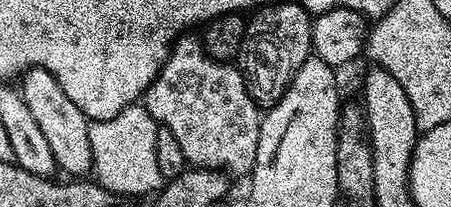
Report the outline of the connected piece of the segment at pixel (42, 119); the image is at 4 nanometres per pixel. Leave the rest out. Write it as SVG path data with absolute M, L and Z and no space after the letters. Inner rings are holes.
M29 69L23 74L18 88L24 95L26 107L30 107L30 115L34 115L38 127L42 127L42 135L46 135L46 143L50 143L50 151L54 151L57 170L61 174L69 173L67 176L72 179L87 178L93 172L87 115L74 107L74 102L67 97L66 91L62 91L58 79L45 69Z

